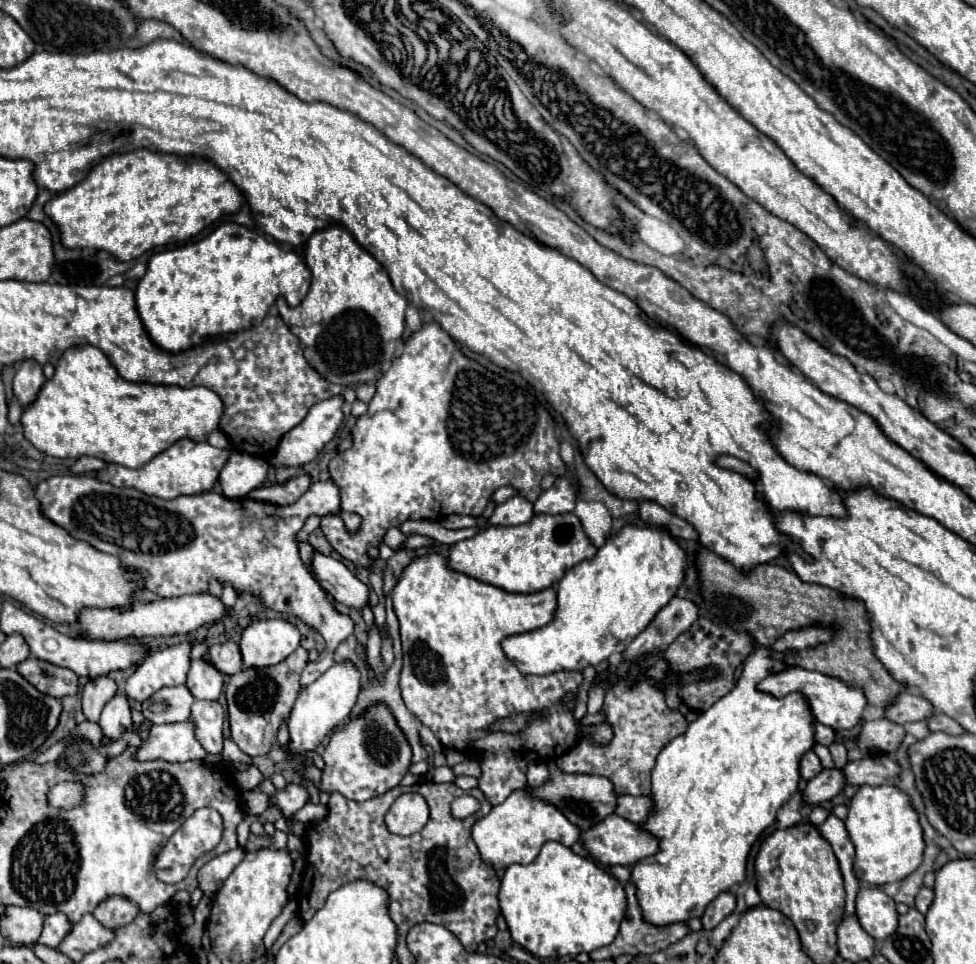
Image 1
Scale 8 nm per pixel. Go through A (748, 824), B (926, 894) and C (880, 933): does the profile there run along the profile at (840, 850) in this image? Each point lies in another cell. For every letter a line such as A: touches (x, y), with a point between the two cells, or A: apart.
A: apart
B: apart
C: touches (855, 899)

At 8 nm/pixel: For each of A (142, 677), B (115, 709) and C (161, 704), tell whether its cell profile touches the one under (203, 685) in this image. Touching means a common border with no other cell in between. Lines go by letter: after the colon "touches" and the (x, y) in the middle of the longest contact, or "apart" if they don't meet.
A: touches (187, 673)
B: apart
C: touches (190, 691)

